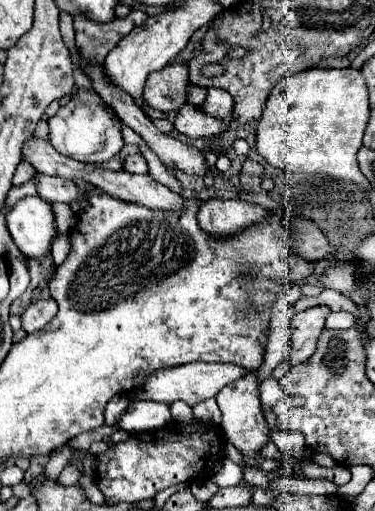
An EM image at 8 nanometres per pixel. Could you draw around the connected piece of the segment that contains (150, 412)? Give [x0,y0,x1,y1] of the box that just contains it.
[116,399,170,433]

